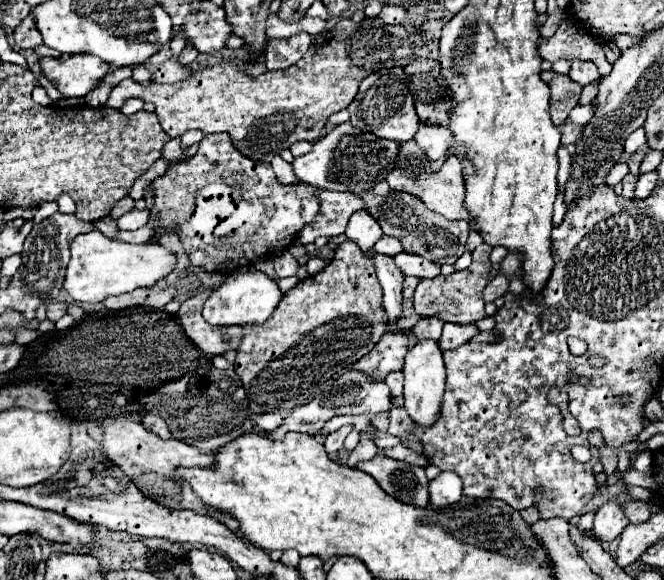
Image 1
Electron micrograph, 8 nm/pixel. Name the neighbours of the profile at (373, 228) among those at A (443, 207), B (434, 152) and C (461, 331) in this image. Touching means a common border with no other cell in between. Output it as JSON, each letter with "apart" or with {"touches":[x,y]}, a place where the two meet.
{"A":"apart","B":"apart","C":"apart"}

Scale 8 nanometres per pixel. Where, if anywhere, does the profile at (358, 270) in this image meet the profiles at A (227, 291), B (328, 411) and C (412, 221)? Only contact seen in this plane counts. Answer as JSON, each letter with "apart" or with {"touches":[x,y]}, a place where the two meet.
{"A":{"touches":[269,317]},"B":{"touches":[318,390]},"C":"apart"}

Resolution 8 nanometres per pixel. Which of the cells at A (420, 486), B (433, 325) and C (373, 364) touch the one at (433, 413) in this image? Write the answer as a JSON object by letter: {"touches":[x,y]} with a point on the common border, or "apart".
{"A":"apart","B":{"touches":[429,339]},"C":{"touches":[403,359]}}

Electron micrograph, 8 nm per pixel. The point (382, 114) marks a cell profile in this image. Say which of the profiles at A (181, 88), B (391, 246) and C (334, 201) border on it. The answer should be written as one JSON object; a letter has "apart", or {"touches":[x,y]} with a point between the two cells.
{"A":{"touches":[363,79]},"B":"apart","C":"apart"}

